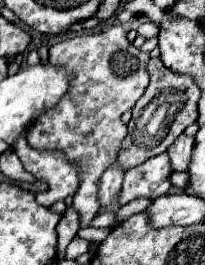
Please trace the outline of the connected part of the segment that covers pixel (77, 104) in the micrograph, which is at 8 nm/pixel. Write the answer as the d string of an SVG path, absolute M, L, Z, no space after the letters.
M111 26L105 32L75 36L51 46L48 59L51 64L65 68L69 88L51 110L45 110L35 120L27 142L35 150L61 150L71 164L79 166L79 190L75 192L73 206L81 214L81 226L89 226L101 208L99 178L117 156L127 134L121 116L135 106L149 84L145 68L149 54L135 48L121 26Z

